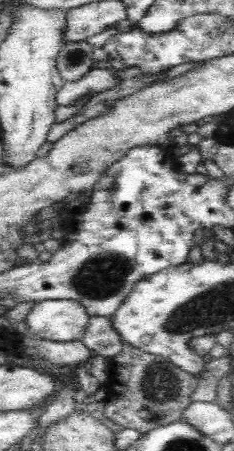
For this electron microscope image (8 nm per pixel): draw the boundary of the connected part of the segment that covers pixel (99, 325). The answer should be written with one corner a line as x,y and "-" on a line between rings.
95,315
90,316
87,332
83,334
81,341
95,355
113,357
121,352
122,346
125,343
121,338
121,333
115,329
111,317

